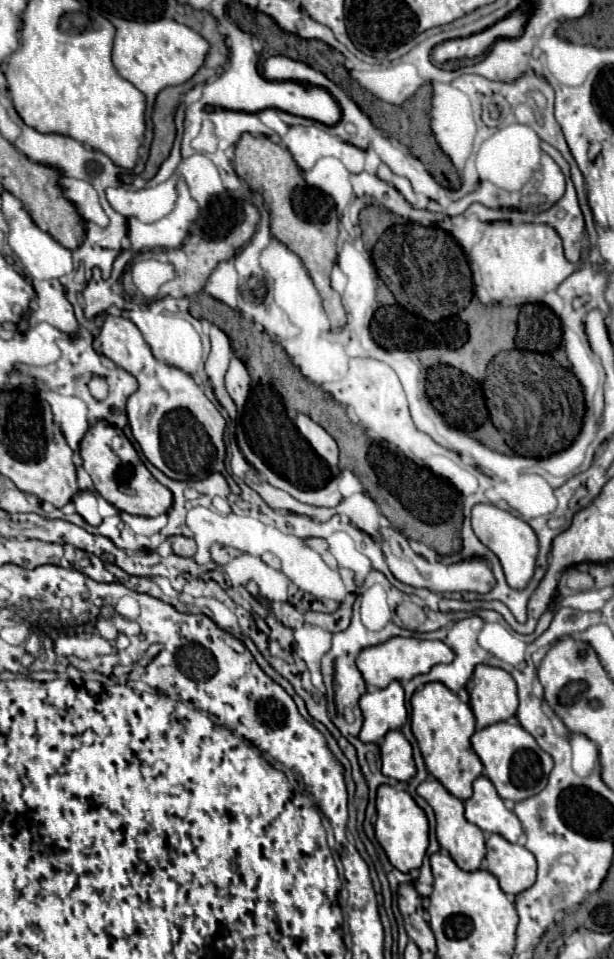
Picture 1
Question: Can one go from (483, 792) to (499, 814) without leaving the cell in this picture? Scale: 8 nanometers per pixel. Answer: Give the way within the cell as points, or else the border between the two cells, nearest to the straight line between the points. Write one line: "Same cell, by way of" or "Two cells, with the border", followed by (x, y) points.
Same cell, by way of (491, 801)

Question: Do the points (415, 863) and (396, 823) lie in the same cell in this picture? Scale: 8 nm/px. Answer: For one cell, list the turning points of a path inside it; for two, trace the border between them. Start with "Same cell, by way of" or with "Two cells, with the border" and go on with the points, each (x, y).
Same cell, by way of (417, 834)

